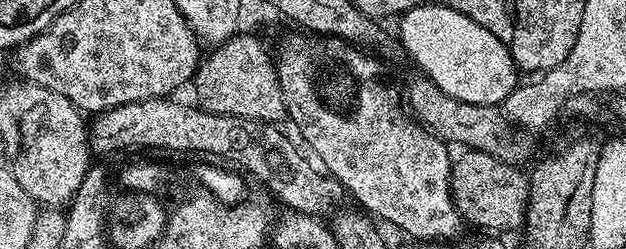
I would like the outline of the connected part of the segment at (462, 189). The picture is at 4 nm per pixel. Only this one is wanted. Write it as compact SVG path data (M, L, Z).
M466 149L461 159L453 162L453 172L449 176L449 188L453 191L453 202L457 206L462 219L473 226L482 226L485 232L501 232L497 230L513 230L524 223L524 198L529 195L529 174L521 171L520 165L504 162L482 150Z

